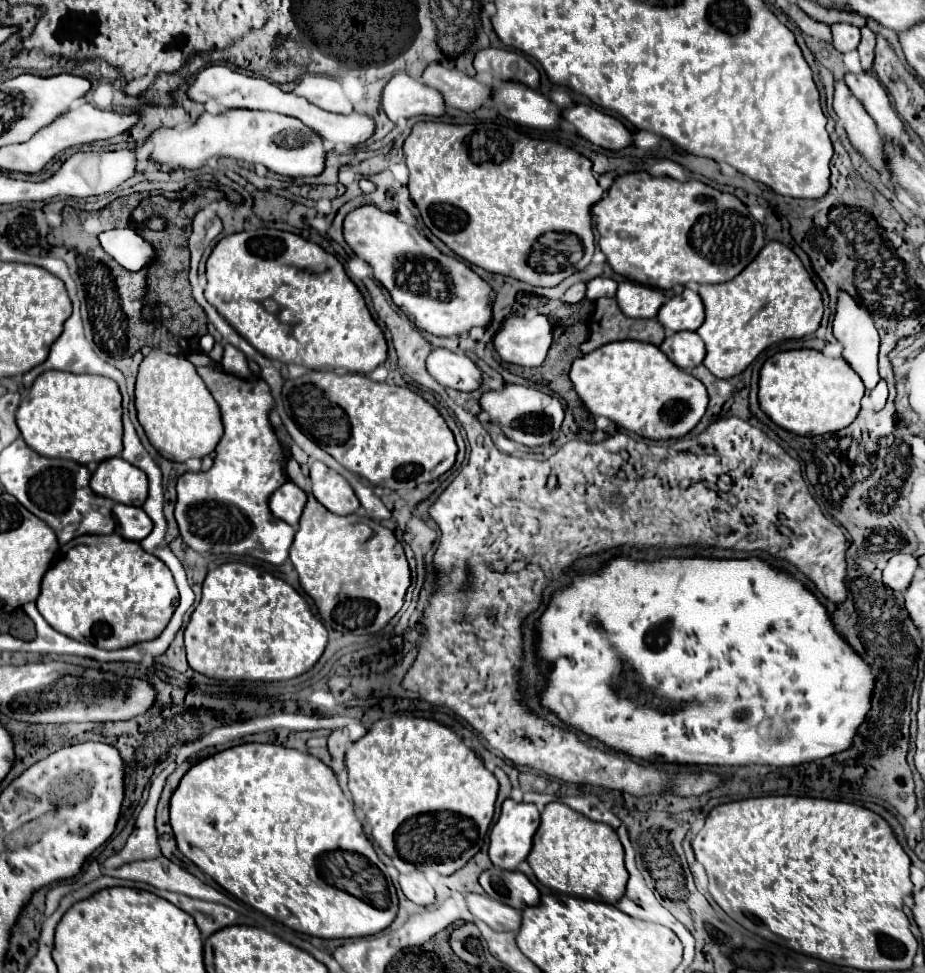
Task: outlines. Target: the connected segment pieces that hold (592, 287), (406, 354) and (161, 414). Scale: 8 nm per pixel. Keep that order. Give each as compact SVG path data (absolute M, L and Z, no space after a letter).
M595 277L587 283L587 293L585 297L595 301L595 299L601 299L601 297L615 297L615 291L617 291L617 283L613 279L607 279L607 277Z
M365 279L365 285L367 285L367 291L373 297L373 307L379 315L379 319L391 331L393 345L395 345L395 351L399 355L399 367L403 367L403 371L413 381L417 381L419 385L423 385L423 387L441 395L443 387L425 369L425 359L433 351L433 345L423 337L423 333L407 317L403 319L399 313L395 313L391 309L385 295L381 293L381 287L377 287L373 283L373 279Z
M151 351L139 367L135 385L137 417L151 445L169 461L187 461L189 457L205 457L215 451L223 437L221 411L195 365L183 355Z

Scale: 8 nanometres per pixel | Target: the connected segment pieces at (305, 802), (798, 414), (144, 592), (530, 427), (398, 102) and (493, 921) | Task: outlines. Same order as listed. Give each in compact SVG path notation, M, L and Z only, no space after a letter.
M245 743L245 745L237 745L237 747L231 747L231 749L219 751L211 757L199 761L197 765L193 765L185 773L185 777L181 779L179 787L175 789L175 793L171 797L171 827L173 827L177 847L187 859L191 859L211 879L215 879L225 891L229 891L231 895L235 895L243 903L251 905L253 909L269 915L271 919L291 927L293 931L313 935L313 937L321 937L321 939L365 937L365 935L373 935L373 933L379 933L385 927L389 927L393 923L395 915L397 915L395 889L385 879L385 873L383 873L383 867L381 867L383 863L379 861L375 849L367 841L363 827L361 827L361 823L355 815L353 803L341 791L335 773L323 761L319 761L317 757L313 757L309 753L301 753L301 751L295 751L295 749L279 747L279 745Z
M813 349L779 351L769 357L759 373L759 405L779 427L813 437L849 427L863 399L863 381L845 359L829 359Z
M117 533L111 535L81 535L65 543L59 549L55 565L45 573L41 581L41 595L37 599L37 609L43 619L63 635L81 641L93 643L101 649L123 649L133 643L149 641L159 637L173 617L179 601L179 591L175 587L173 575L157 557L145 553L137 541L121 539Z
M505 385L501 391L489 391L483 393L481 397L481 409L489 413L491 423L495 427L499 427L511 441L527 445L527 447L537 447L537 441L541 441L545 437L545 419L523 419L523 417L543 417L549 415L549 443L557 437L559 429L561 429L561 421L563 421L563 405L559 401L559 397L543 393L535 387L525 387L525 385Z
M397 73L387 81L381 93L381 107L393 123L397 123L399 117L439 117L445 113L441 93L405 73Z
M467 893L465 895L469 911L481 919L483 923L487 923L491 929L495 931L513 931L519 933L521 927L521 911L499 903L495 899L491 899L489 895L479 895L479 893Z

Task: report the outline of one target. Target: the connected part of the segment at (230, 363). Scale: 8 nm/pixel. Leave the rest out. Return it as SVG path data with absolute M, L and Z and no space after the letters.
M225 345L225 353L223 353L223 361L221 361L223 369L229 373L229 369L249 369L247 367L247 357L235 349L233 345Z

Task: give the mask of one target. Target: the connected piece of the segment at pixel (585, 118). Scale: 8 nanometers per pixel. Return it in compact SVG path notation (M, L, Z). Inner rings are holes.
M577 103L573 107L567 107L561 111L561 117L565 117L565 121L573 123L573 127L577 129L577 133L583 139L587 139L599 147L617 151L617 149L631 145L631 131L619 119L615 119L603 111L597 111L589 105Z

